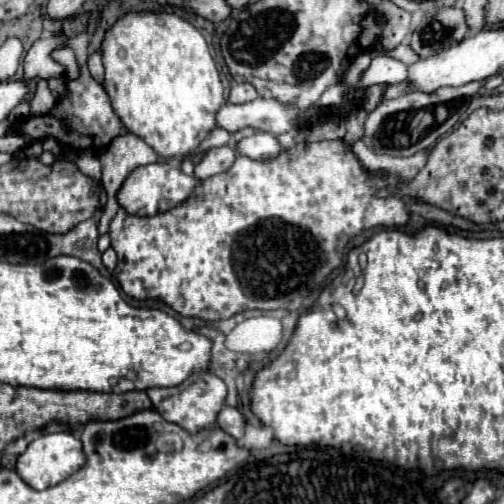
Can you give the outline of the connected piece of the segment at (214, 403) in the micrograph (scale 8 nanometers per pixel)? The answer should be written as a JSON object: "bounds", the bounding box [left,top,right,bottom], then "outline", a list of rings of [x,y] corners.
{"bounds":[146,371,226,433],"outline":[[[196,371],[176,387],[150,387],[146,389],[146,395],[150,397],[154,409],[166,421],[176,423],[182,429],[188,429],[188,433],[196,433],[196,429],[208,429],[216,423],[216,415],[224,405],[226,385],[224,381],[220,381],[220,377],[216,377],[210,371]]]}

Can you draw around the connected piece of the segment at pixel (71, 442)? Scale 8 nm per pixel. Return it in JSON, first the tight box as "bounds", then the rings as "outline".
{"bounds":[16,431,86,489],"outline":[[[54,431],[54,433],[42,433],[38,435],[28,449],[18,457],[16,473],[34,489],[46,489],[50,485],[56,485],[64,479],[68,479],[72,473],[82,469],[86,463],[86,455],[82,449],[82,441],[76,439],[70,431]]]}

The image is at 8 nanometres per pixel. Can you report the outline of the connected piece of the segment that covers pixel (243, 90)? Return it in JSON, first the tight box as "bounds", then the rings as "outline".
{"bounds":[228,83,258,103],"outline":[[[242,83],[242,85],[234,85],[230,89],[230,95],[228,95],[228,101],[230,103],[246,103],[246,101],[252,101],[256,99],[258,93],[256,89],[250,85],[250,83]]]}

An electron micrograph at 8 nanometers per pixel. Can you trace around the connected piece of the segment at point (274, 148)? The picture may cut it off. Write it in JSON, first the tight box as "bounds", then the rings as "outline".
{"bounds":[236,131,280,161],"outline":[[[256,131],[254,135],[244,137],[236,143],[236,153],[250,159],[266,161],[266,159],[276,157],[276,153],[280,153],[280,145],[272,133]]]}

